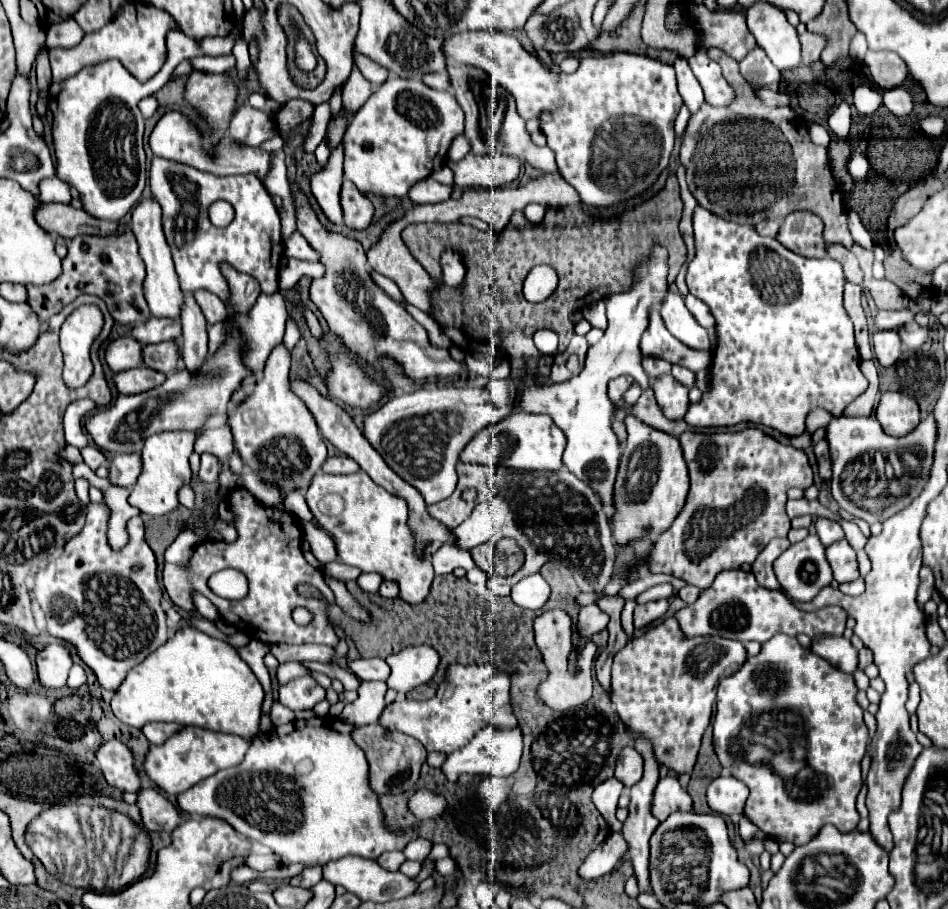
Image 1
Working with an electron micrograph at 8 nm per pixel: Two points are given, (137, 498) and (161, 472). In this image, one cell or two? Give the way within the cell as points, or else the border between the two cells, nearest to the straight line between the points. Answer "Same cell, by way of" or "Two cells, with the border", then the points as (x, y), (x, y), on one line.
Same cell, by way of (145, 483)

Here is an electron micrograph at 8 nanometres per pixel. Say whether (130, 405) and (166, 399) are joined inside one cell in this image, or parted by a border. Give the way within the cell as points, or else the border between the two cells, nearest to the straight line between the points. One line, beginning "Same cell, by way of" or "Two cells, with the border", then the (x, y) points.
Same cell, by way of (148, 399)

